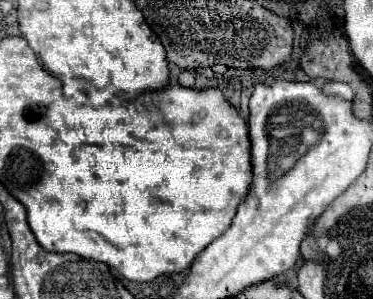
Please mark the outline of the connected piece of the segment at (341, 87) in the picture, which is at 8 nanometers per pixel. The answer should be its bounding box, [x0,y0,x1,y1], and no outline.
[322,82,355,101]

